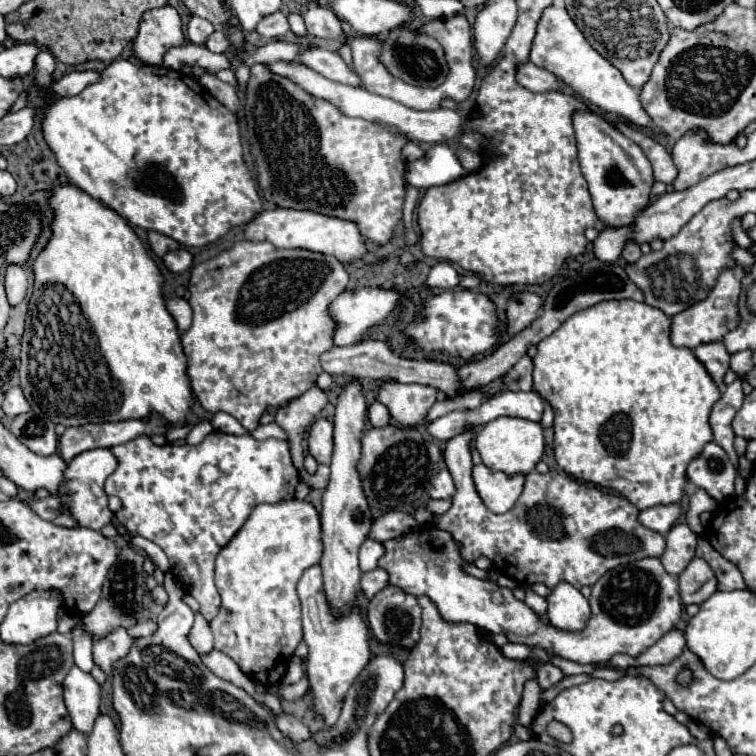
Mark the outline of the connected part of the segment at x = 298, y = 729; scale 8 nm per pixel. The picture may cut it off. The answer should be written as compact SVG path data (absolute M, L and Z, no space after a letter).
M281 712L281 714L277 714L275 718L277 718L277 720L275 720L277 728L279 728L285 736L289 736L293 742L301 742L301 740L307 740L307 738L309 738L307 726L305 726L301 720L297 720L295 716Z

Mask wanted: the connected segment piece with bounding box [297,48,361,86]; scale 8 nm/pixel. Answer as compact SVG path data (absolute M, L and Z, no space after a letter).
M303 48L297 54L297 60L313 70L317 70L319 74L323 74L329 80L341 82L341 84L349 84L349 86L361 86L361 80L355 72L351 72L347 68L347 64L343 62L343 58L335 52L323 50L323 48Z

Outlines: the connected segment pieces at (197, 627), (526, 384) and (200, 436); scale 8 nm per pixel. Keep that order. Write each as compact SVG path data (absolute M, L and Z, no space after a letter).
M201 612L195 614L195 624L189 632L189 642L199 654L209 654L213 650L213 634L211 634L209 622L201 616Z
M523 356L509 372L503 374L503 390L531 390L531 372L533 362L529 356Z
M201 421L196 424L191 432L186 437L186 443L189 445L197 445L200 444L205 437L213 432L213 427L209 423L209 421Z

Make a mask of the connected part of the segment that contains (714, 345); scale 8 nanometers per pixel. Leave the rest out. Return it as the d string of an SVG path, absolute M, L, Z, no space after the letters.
M711 342L711 344L701 344L695 348L697 360L705 366L709 376L717 386L723 384L723 376L729 370L729 352L721 342Z

